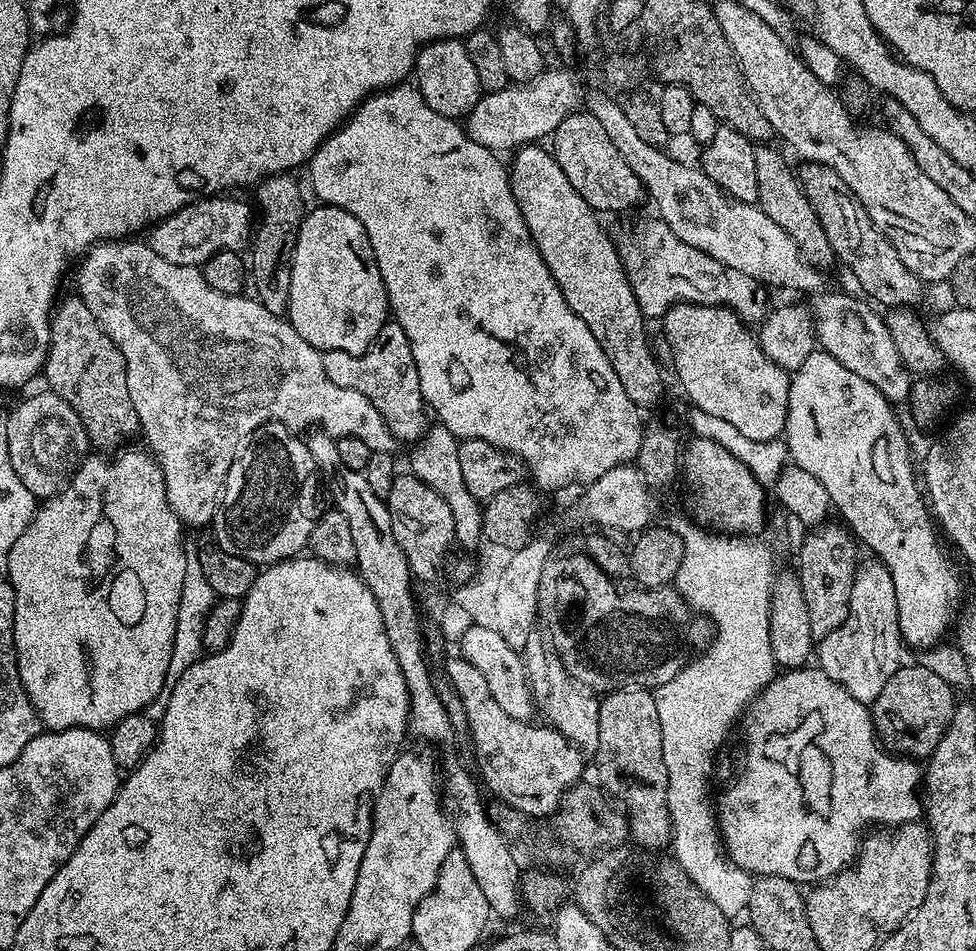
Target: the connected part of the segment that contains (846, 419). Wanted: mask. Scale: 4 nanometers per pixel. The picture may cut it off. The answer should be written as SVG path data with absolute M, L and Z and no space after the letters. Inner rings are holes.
M817 350L810 354L810 358L806 358L806 362L802 362L800 368L795 369L792 376L784 436L786 437L791 463L798 465L802 470L806 470L806 474L814 474L814 478L818 478L818 482L822 482L822 486L826 486L826 492L832 498L833 507L838 512L840 510L842 516L840 518L850 529L852 535L863 545L865 543L877 555L875 557L879 560L879 563L884 564L890 570L894 582L894 594L898 602L900 633L905 645L909 649L935 649L938 645L936 643L947 634L948 627L950 627L950 632L954 624L954 617L957 615L956 607L960 604L960 572L958 569L952 568L952 560L948 557L947 550L940 545L942 536L938 531L938 524L930 511L929 505L926 503L926 496L922 491L921 481L918 479L917 465L916 468L912 465L912 448L908 445L908 436L904 433L904 428L900 425L896 412L897 409L894 405L877 388L870 386L870 382L866 382L866 378L858 378L858 374L854 374L854 370L846 370L846 366L842 366L842 362L838 362L838 358L834 358L829 352Z

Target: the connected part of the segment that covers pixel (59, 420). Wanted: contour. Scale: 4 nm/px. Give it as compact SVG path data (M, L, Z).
M51 390L43 391L26 397L16 409L11 409L6 426L10 466L14 466L14 474L22 478L22 486L37 498L61 492L90 452L86 426L82 426L82 418L78 418L74 406Z

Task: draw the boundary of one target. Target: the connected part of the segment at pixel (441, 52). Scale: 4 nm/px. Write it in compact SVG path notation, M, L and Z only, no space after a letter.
M460 38L430 40L419 49L414 84L419 88L422 98L426 98L426 106L430 106L430 110L438 110L438 114L453 118L467 118L470 110L478 106L482 95L474 62L470 62L470 54L466 54L464 40Z

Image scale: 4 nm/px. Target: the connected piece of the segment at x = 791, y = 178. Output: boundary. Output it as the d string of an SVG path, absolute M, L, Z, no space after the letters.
M772 146L757 147L754 154L754 166L758 166L758 207L774 218L774 222L778 222L778 226L782 226L790 238L794 238L804 259L816 269L828 270L831 264L837 263L830 238L826 238L826 230L822 230L818 214L814 214L814 206L810 206L794 168L788 165L787 158L778 149L768 147Z

